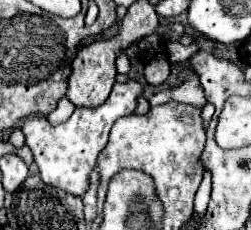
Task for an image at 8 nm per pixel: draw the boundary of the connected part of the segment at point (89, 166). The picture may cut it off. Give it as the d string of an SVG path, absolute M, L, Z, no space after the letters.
M127 80L115 84L109 98L95 108L77 108L65 122L53 126L45 116L27 116L23 120L25 142L35 156L39 174L45 184L61 188L73 196L83 196L89 188L89 174L95 168L99 152L107 146L109 130L113 122L121 116L133 114L137 108L137 98L143 94L143 84L137 80Z

